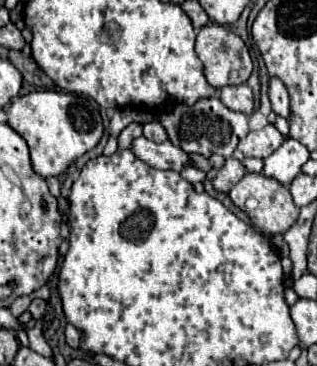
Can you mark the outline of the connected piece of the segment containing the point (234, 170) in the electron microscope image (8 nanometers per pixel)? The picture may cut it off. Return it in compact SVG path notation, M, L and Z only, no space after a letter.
M229 158L223 168L219 168L219 170L211 168L211 170L207 172L207 180L211 180L213 188L219 190L219 192L225 192L225 194L227 194L243 176L245 176L245 166L243 166L237 158Z

